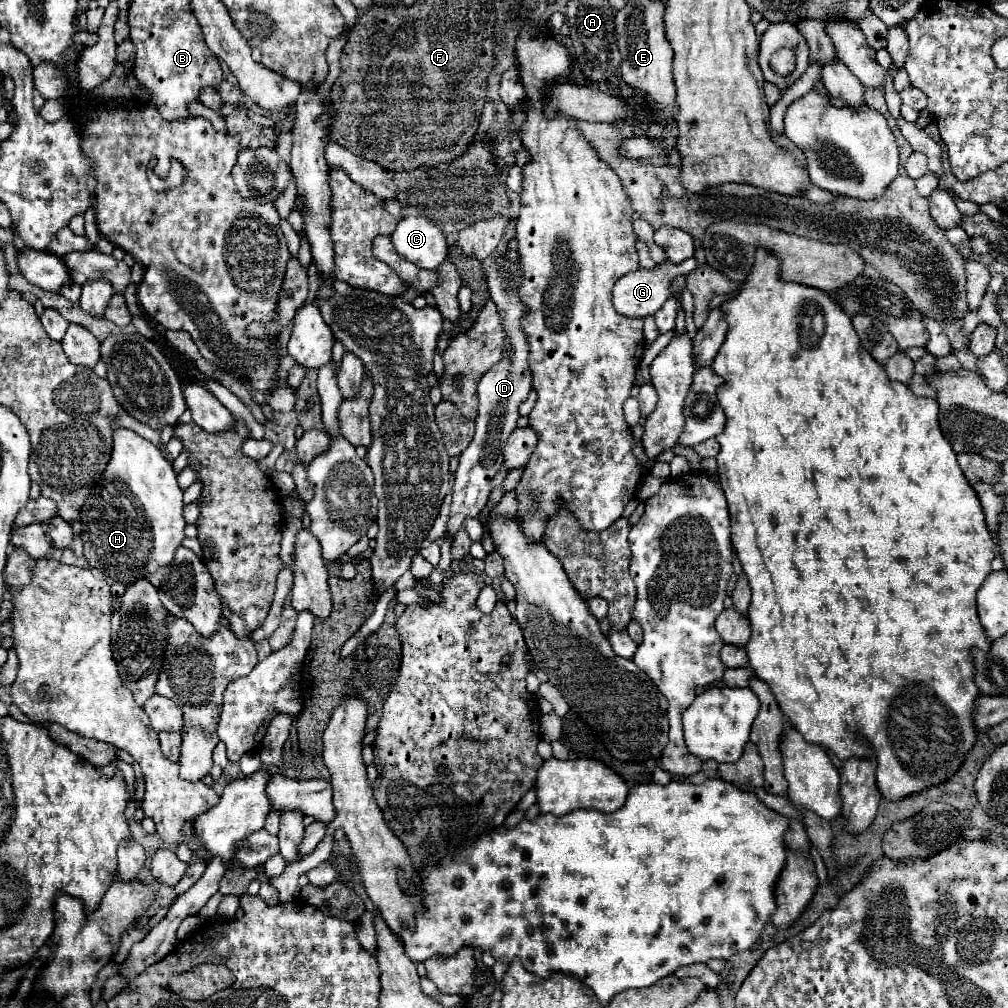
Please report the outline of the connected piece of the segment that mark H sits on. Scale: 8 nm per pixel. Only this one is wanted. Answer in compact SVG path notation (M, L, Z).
M117 428L111 460L81 510L83 556L91 568L103 572L109 580L133 584L173 562L185 538L183 506L177 474L161 450L133 430Z

